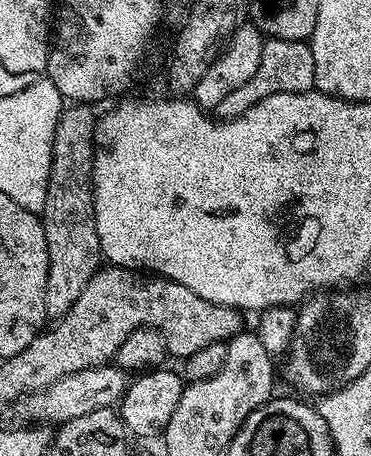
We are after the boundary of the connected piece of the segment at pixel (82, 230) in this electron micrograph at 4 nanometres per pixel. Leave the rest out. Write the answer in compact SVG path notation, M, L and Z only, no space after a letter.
M71 103L63 110L53 139L47 198L41 214L45 247L49 251L49 271L45 283L45 311L48 318L64 317L73 307L85 283L104 264L101 239L97 239L95 196L91 190L91 168L95 158L97 113L87 103Z

